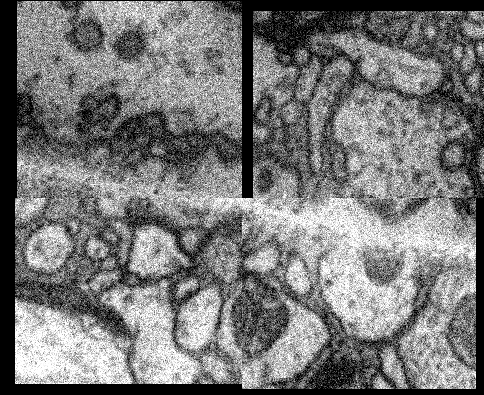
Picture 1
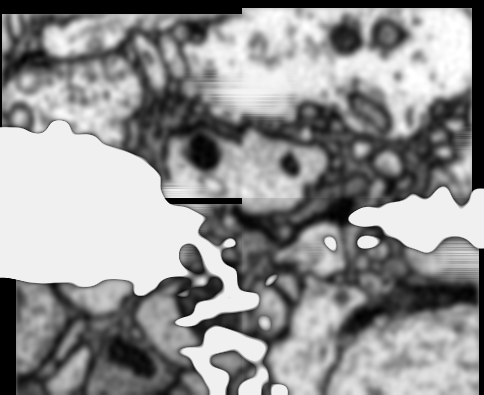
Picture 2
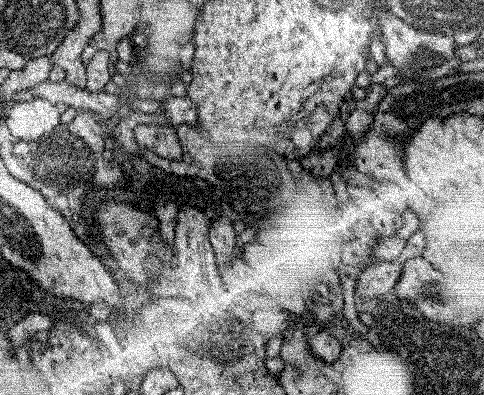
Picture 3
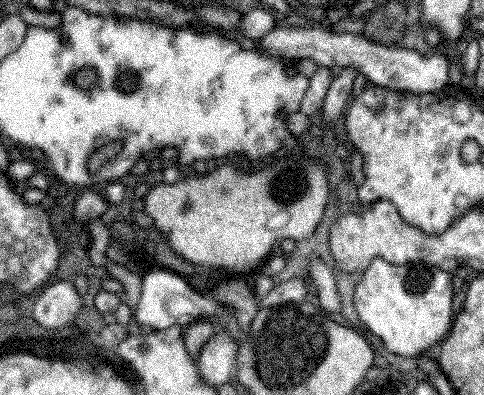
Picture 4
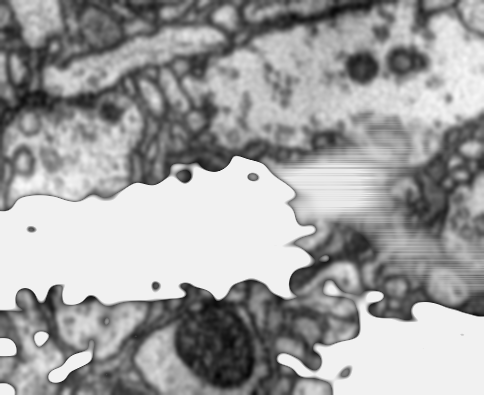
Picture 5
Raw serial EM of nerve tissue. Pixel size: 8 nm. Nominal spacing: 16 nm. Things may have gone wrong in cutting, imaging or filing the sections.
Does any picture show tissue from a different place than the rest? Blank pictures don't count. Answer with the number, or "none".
3

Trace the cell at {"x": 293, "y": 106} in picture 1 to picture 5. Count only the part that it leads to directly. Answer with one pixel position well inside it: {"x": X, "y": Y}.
{"x": 195, "y": 121}

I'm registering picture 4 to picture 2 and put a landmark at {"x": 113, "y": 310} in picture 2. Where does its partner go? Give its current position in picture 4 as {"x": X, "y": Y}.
{"x": 393, "y": 350}

